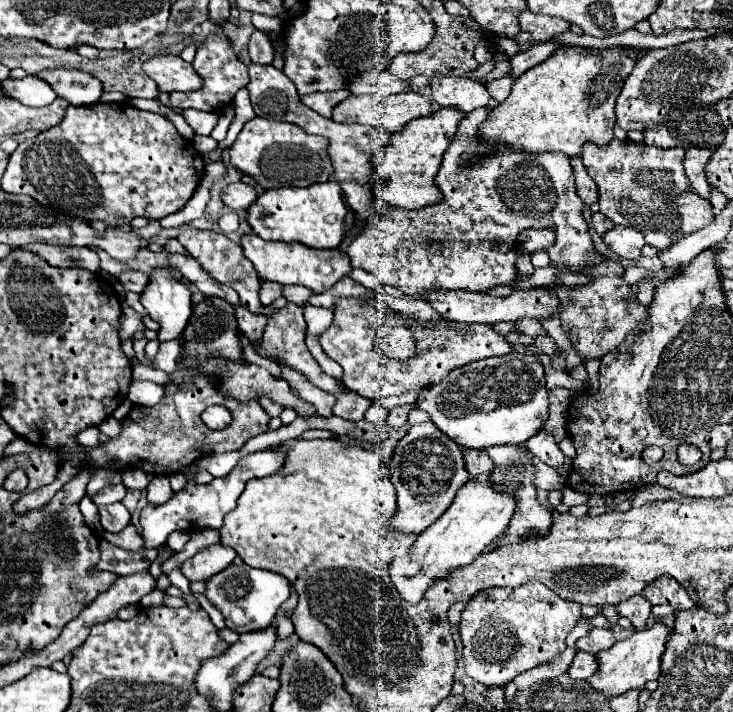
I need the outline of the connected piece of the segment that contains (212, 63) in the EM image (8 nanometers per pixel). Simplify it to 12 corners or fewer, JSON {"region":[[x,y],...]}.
{"region":[[228,37],[196,53],[196,91],[170,93],[174,109],[220,111],[246,87],[248,67]]}

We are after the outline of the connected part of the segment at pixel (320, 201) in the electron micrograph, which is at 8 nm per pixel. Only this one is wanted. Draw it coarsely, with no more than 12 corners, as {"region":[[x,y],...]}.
{"region":[[340,183],[264,191],[262,239],[338,249],[354,217]]}

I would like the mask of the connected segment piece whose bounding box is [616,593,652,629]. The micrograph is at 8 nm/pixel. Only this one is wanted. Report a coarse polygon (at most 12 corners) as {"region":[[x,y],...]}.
{"region":[[634,595],[616,609],[636,629],[644,629],[652,605]]}

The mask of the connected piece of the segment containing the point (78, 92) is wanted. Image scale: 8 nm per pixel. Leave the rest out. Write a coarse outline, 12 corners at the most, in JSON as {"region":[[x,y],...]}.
{"region":[[78,69],[42,71],[72,105],[100,101],[102,83]]}

